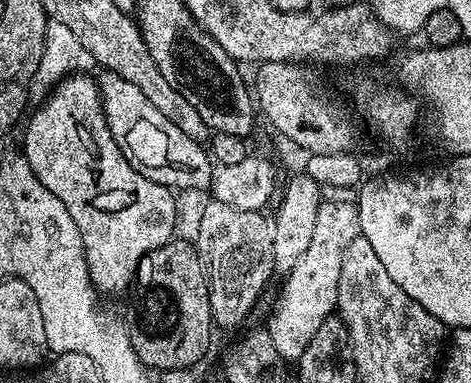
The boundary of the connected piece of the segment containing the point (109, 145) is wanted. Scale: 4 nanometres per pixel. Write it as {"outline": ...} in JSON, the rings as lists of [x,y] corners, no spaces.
{"outline":[[[78,73],[76,75],[68,75],[67,78],[61,80],[56,87],[53,88],[48,99],[40,104],[41,107],[33,116],[28,116],[25,127],[25,148],[23,154],[25,160],[31,165],[31,169],[35,173],[35,177],[39,181],[43,181],[43,185],[47,189],[51,189],[51,193],[55,193],[55,197],[59,197],[59,201],[63,201],[63,205],[67,205],[67,213],[71,213],[71,221],[75,221],[75,229],[79,229],[81,240],[83,241],[83,249],[87,257],[87,269],[89,276],[93,282],[93,286],[97,288],[102,296],[105,295],[121,295],[129,286],[134,286],[137,267],[141,263],[144,255],[150,251],[159,249],[174,238],[175,231],[173,226],[177,223],[177,199],[178,196],[172,190],[163,185],[159,185],[155,181],[151,181],[151,177],[143,177],[143,173],[136,171],[127,161],[127,157],[123,157],[123,153],[119,149],[119,145],[115,145],[115,137],[111,137],[111,129],[107,129],[105,124],[105,114],[103,113],[103,105],[101,104],[101,94],[97,88],[96,78],[89,73]]]}

